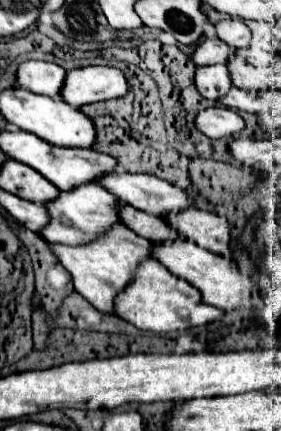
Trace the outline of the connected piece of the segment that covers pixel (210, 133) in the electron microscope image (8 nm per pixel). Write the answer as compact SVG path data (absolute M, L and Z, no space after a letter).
M212 106L196 114L194 126L208 138L216 140L216 138L224 138L240 132L244 128L244 120L234 110Z

